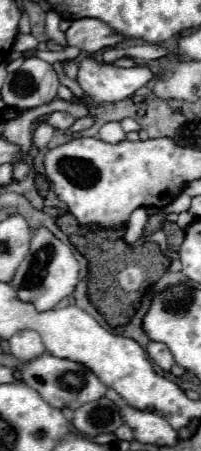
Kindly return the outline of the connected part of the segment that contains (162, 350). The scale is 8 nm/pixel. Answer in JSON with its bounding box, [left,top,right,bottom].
[147,342,175,372]

